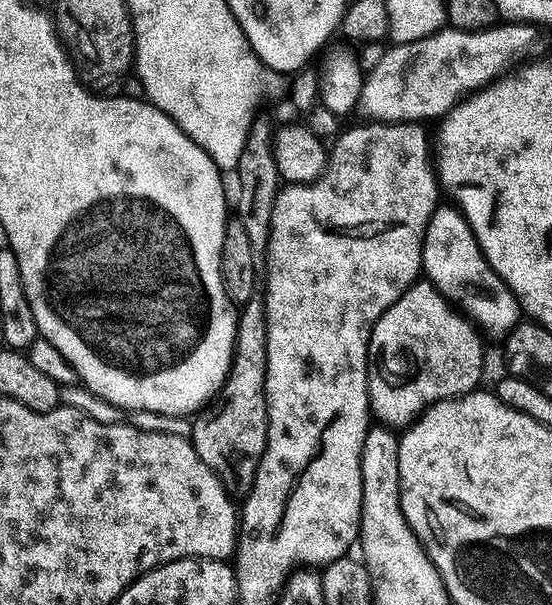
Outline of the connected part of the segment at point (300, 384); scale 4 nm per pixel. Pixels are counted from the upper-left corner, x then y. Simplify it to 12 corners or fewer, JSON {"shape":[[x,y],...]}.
{"shape":[[415,122],[272,205],[251,490],[362,490],[368,341],[421,277]]}

